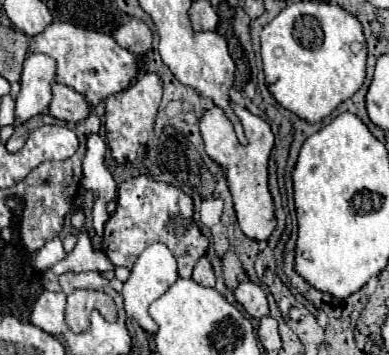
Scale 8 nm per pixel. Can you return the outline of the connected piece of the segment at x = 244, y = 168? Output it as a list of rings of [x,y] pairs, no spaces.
[[[213,107],[213,109],[203,113],[201,135],[205,141],[207,155],[211,159],[215,159],[219,165],[227,167],[227,183],[229,183],[229,189],[233,193],[235,213],[237,213],[237,221],[239,221],[241,231],[253,241],[267,241],[277,227],[273,197],[269,193],[269,183],[267,183],[269,181],[267,163],[269,163],[269,155],[273,149],[273,133],[271,133],[271,127],[267,121],[249,113],[247,109],[237,109],[237,113],[239,113],[239,119],[243,123],[247,141],[249,141],[247,147],[243,147],[237,141],[237,135],[233,131],[231,121],[225,117],[225,113],[219,107]]]

